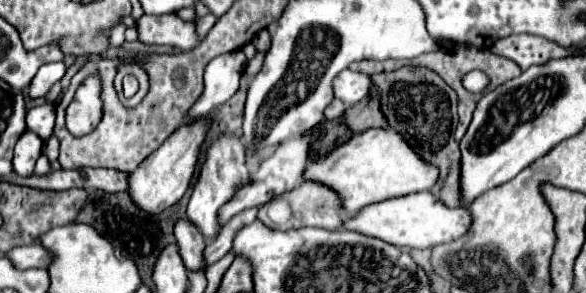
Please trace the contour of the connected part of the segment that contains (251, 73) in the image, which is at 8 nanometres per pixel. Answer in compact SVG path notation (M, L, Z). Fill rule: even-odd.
M256 52L256 56L252 60L248 60L246 70L244 70L248 78L254 78L256 76L256 72L262 68L262 60L264 60L264 52Z

